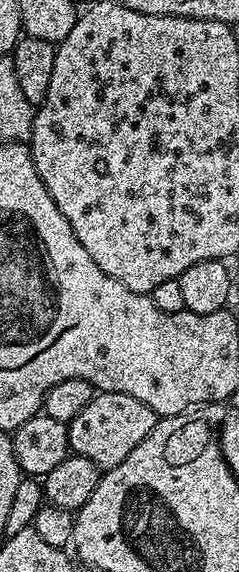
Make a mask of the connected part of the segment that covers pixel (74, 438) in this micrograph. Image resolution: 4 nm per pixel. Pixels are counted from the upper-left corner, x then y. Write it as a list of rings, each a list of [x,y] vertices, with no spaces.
[[[97,391],[92,401],[68,423],[68,446],[77,456],[90,458],[100,469],[107,470],[126,462],[126,454],[154,430],[157,414],[138,398],[121,392]]]

